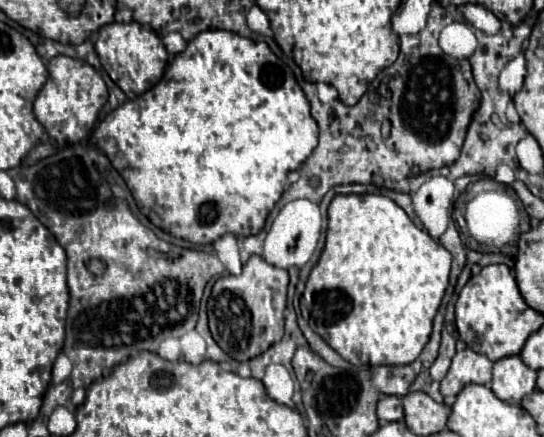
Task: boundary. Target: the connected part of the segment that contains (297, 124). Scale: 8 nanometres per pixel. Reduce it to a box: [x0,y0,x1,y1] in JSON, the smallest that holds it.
[88,30,318,244]

